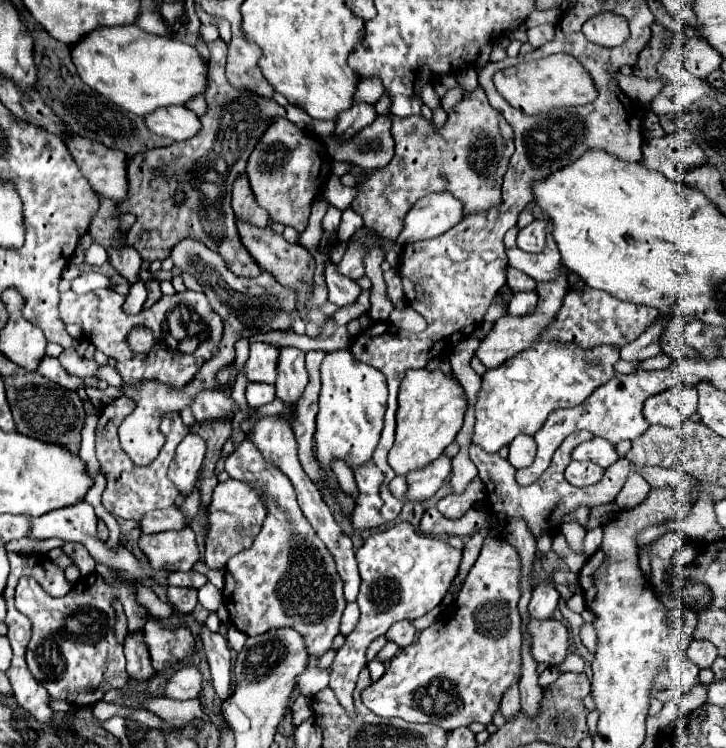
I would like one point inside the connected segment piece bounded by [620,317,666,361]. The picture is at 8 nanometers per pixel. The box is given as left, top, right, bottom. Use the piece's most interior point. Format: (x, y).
(646, 346)

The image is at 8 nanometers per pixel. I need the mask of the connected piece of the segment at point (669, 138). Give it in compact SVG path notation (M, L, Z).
M680 129L661 138L652 138L642 144L643 164L660 171L672 181L682 181L686 169L698 167L706 161L694 133Z

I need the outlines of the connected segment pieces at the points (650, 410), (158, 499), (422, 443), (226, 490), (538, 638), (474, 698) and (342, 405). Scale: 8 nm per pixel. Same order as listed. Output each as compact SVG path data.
M674 385L664 393L650 397L644 403L644 419L650 425L676 427L690 419L698 409L698 393L696 387L690 385Z
M120 397L116 401L112 401L110 405L106 405L100 413L100 423L96 427L96 457L100 461L102 471L106 473L106 491L102 495L102 505L106 507L108 513L112 513L114 517L122 517L122 519L142 519L146 513L156 511L156 509L168 509L174 504L179 491L174 484L166 477L166 471L169 469L170 462L174 459L176 447L178 443L190 433L190 429L182 423L182 417L178 413L170 413L162 419L162 433L166 435L166 443L162 447L162 453L146 467L136 467L128 455L120 449L118 443L118 425L122 421L122 417L130 415L134 411L136 403L130 397Z
M408 369L398 393L396 441L388 455L390 467L398 475L406 475L438 459L462 429L466 409L468 409L466 393L454 377L444 375L442 371Z
M236 479L218 483L210 503L210 533L204 551L206 567L220 571L226 567L232 555L248 549L254 543L256 535L260 533L264 517L266 517L266 503L262 501L262 493L258 493L258 489Z
M534 619L526 623L526 633L530 637L530 653L534 661L546 663L550 667L564 661L570 649L570 635L564 623L556 619Z
M486 537L482 551L470 569L462 589L458 591L456 601L444 611L444 617L424 629L418 635L418 641L402 649L396 657L392 657L388 671L370 687L362 691L362 703L380 717L400 717L412 723L434 723L444 731L454 731L458 727L468 727L470 723L490 723L504 693L516 685L522 677L520 665L520 577L522 563L518 551L502 537Z
M338 349L326 353L320 365L320 411L316 417L316 455L324 467L330 467L334 459L344 459L348 467L364 465L370 453L378 445L382 431L382 419L386 409L386 379L378 369L362 365L350 353L350 349Z

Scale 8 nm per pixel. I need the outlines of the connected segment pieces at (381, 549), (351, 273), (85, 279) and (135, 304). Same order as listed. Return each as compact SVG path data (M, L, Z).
M400 523L388 531L370 535L364 545L356 551L356 561L360 569L360 593L358 607L360 619L356 629L346 637L346 643L338 649L330 665L330 683L328 687L336 693L342 707L354 717L352 691L358 681L358 673L367 665L366 649L368 645L384 635L392 623L404 619L416 619L440 605L446 595L452 579L458 573L462 551L450 547L440 537L428 537L416 531L410 523Z
M352 245L348 247L348 251L344 253L342 261L336 265L338 273L352 279L352 281L358 281L360 277L364 277L364 265L362 265L362 259L364 259L364 249L360 245Z
M84 273L72 281L72 289L76 293L88 293L96 287L108 287L108 285L110 285L108 279L104 275L98 275L98 273Z
M138 281L138 285L132 285L130 293L126 295L122 309L124 309L126 313L130 313L130 315L136 315L136 313L142 311L144 301L146 301L146 287L144 287L142 281Z

